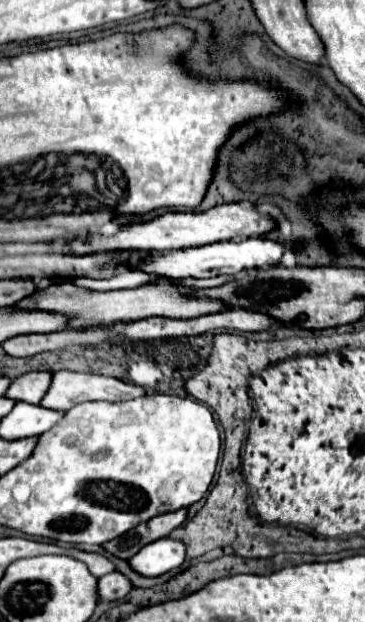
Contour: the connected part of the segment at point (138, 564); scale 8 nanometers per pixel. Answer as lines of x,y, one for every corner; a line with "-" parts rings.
158,539
142,547
128,565
142,577
164,575
184,563
184,545
178,539

